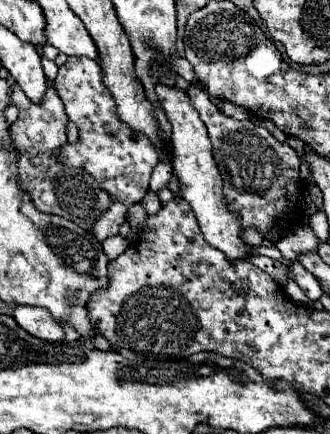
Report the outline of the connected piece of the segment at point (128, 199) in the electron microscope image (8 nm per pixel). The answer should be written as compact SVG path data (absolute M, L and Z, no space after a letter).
M69 57L59 67L55 89L65 105L69 121L73 121L79 129L79 139L59 149L57 161L87 171L99 183L99 187L109 193L111 205L91 229L95 239L105 241L107 237L117 235L119 227L125 223L127 209L139 203L149 191L149 179L159 163L159 155L145 135L131 131L125 123L119 121L115 101L101 83L101 67L97 61L87 57Z

